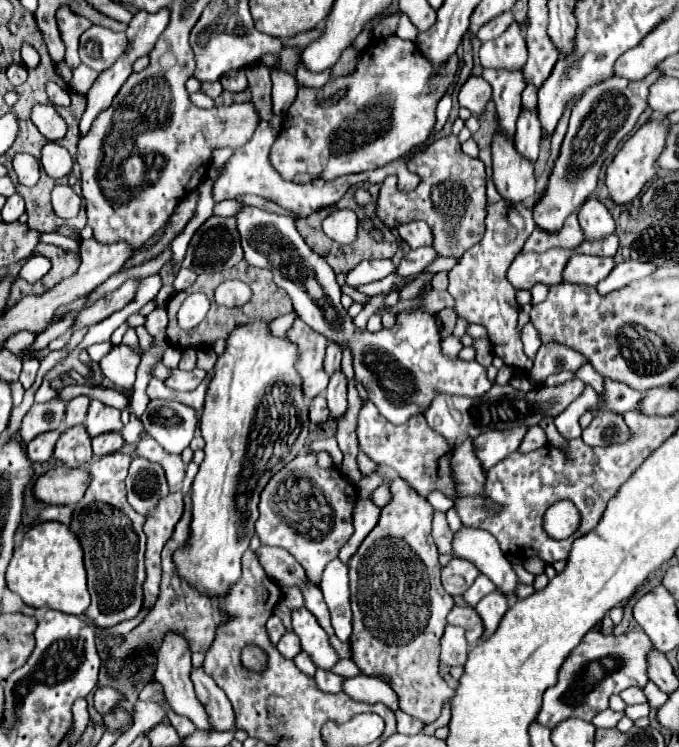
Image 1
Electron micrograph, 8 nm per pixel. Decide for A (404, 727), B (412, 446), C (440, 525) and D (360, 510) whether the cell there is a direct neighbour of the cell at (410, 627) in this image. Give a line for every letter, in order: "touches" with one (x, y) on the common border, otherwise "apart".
A: touches (411, 716)
B: touches (411, 486)
C: touches (431, 534)
D: touches (367, 536)

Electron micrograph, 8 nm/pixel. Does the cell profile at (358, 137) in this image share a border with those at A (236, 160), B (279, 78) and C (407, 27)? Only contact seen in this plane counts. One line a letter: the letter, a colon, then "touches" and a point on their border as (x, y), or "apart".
A: touches (319, 178)
B: touches (292, 102)
C: touches (404, 38)

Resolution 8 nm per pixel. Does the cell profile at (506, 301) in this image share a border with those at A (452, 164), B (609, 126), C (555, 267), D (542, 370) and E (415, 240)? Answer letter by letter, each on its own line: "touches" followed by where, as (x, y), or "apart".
A: touches (481, 236)
B: touches (532, 218)
C: touches (507, 270)
D: touches (530, 367)
E: apart

